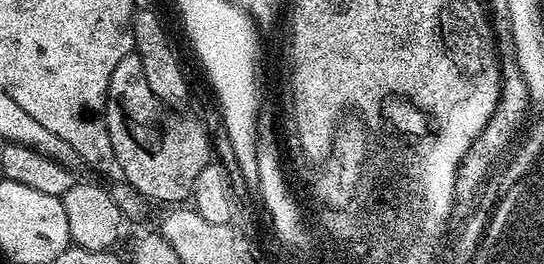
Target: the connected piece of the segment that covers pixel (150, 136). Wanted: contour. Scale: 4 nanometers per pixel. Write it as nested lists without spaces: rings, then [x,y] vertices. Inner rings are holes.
[[[134,53],[122,57],[122,61],[118,61],[118,65],[114,65],[114,73],[110,73],[110,85],[108,86],[108,99],[104,102],[104,120],[108,126],[110,133],[110,145],[114,145],[114,157],[116,158],[116,167],[121,171],[123,182],[129,183],[134,190],[140,194],[145,200],[153,199],[156,203],[172,203],[168,205],[180,205],[183,199],[187,200],[192,194],[192,186],[194,181],[198,181],[198,173],[202,173],[202,169],[206,169],[208,163],[213,162],[214,152],[212,141],[210,140],[205,124],[199,118],[187,119],[184,115],[179,115],[179,110],[173,109],[169,104],[164,103],[150,89],[150,85],[146,85],[146,73],[142,73],[142,61]]]

